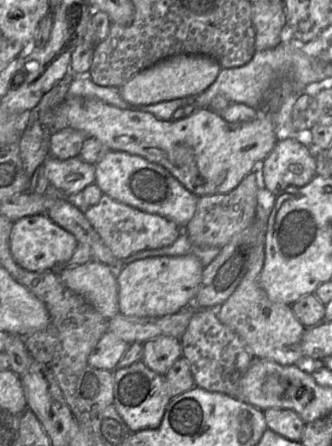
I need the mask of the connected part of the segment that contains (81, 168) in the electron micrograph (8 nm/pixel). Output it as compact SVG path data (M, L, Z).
M48 155L43 161L49 183L62 190L70 199L75 200L81 191L95 182L95 165L82 161L78 156L67 160L59 160Z

